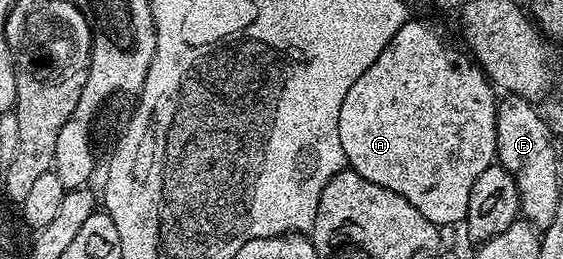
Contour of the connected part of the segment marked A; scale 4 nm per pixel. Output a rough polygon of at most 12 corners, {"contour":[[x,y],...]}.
{"contour":[[429,24],[341,101],[346,166],[466,220],[497,91]]}

